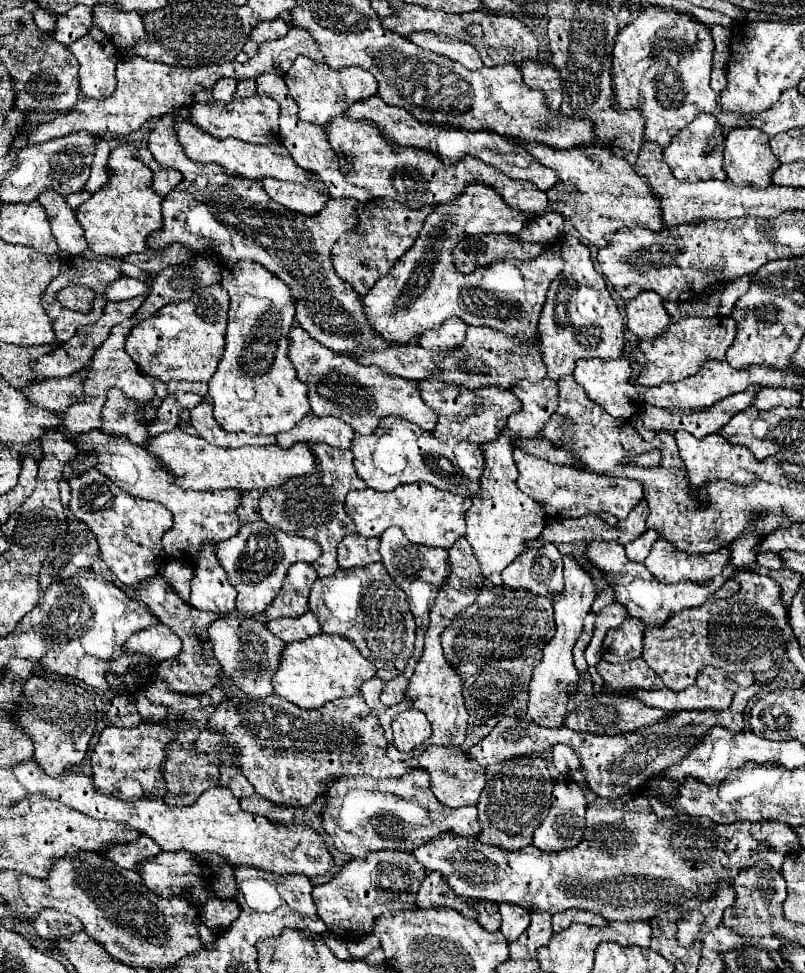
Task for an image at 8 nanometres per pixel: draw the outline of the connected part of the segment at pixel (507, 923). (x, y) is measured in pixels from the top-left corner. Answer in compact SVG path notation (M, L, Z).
M501 903L499 905L499 913L503 917L501 933L505 935L507 941L517 939L527 929L527 923L531 921L531 913L529 911L523 911L521 907L515 907L511 903Z

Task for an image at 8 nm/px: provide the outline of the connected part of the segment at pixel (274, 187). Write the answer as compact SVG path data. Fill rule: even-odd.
M265 177L263 187L275 203L285 205L287 209L303 215L317 215L329 199L329 193L323 185L317 185L317 187L293 185L293 183L277 181L273 177Z

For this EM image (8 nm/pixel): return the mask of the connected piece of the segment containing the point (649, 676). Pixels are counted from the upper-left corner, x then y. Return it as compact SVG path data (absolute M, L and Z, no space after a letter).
M643 657L631 659L627 663L609 663L601 660L596 666L603 677L603 682L608 692L617 692L619 689L663 689L663 681L659 675L645 663Z

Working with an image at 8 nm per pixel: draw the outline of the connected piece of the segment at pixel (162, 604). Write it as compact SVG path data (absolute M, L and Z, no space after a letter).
M157 575L155 579L143 581L141 589L139 589L139 597L151 609L151 613L155 617L159 617L161 623L167 625L183 641L183 649L181 649L179 657L163 661L157 667L157 677L165 679L169 683L169 687L171 687L171 683L175 683L174 691L183 693L183 695L203 695L203 693L207 693L217 683L217 679L219 679L217 675L219 675L219 669L221 669L219 661L213 655L211 641L209 641L209 635L207 635L209 623L215 621L219 615L195 611L191 605L183 603L175 595L175 591L163 581L161 575Z

